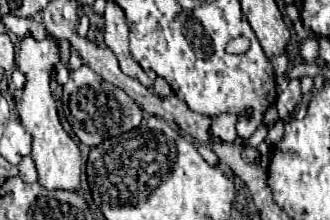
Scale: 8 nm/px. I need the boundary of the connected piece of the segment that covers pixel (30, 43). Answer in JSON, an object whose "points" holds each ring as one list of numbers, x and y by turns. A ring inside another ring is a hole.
{"points":[[47,34,43,40,35,40,33,36,25,36,19,44,19,58,17,68,25,74,27,82,23,86,21,104,17,106,19,118,33,136,33,150,31,158,35,160,37,172,39,172,39,184,47,190,77,190,79,188,79,176,81,176,81,152,79,146,69,138,69,134,63,130,59,116,57,116,57,104,49,90,51,82,51,70,60,61,60,50,57,40]]}

